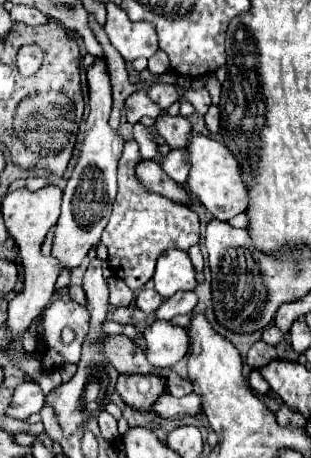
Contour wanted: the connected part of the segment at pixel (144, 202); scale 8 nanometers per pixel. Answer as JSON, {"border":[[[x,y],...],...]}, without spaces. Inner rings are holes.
{"border":[[[135,140],[125,144],[119,160],[119,194],[113,206],[109,224],[103,230],[101,242],[109,250],[109,268],[113,276],[121,278],[131,290],[141,290],[147,280],[153,278],[157,258],[169,250],[189,250],[199,244],[199,218],[191,208],[169,202],[167,198],[149,192],[135,176],[137,164],[143,162]]]}

